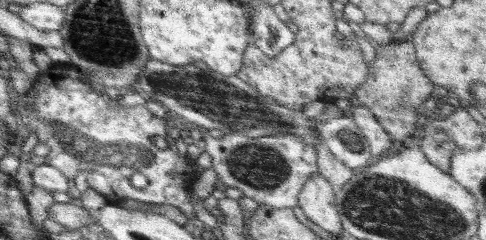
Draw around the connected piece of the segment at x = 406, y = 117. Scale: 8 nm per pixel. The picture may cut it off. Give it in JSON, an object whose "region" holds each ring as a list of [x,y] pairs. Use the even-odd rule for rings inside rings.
{"region":[[[392,42],[383,46],[373,43],[369,45],[369,50],[368,77],[356,88],[353,100],[373,113],[393,141],[407,138],[415,130],[415,108],[427,100],[427,96],[434,91],[434,84],[419,65],[412,42]],[[395,114],[399,114],[399,118]]]}

